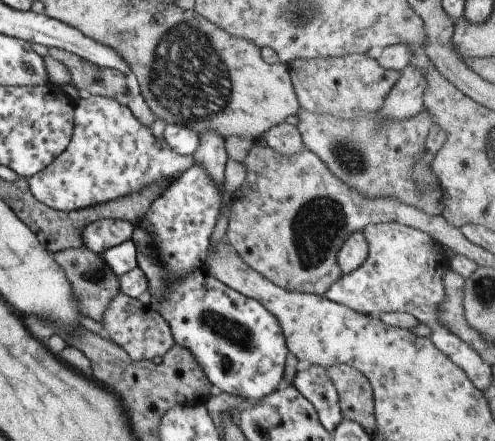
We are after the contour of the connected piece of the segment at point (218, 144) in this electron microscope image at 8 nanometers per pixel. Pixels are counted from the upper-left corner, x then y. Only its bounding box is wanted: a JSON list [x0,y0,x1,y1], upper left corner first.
[191,131,231,212]

